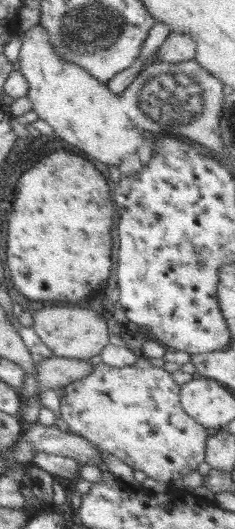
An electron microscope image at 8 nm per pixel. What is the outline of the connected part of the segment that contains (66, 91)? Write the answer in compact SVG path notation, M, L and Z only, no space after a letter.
M38 24L38 26L35 26L31 30L28 30L22 34L22 47L19 52L18 60L20 61L19 71L26 77L26 80L28 81L29 88L27 97L32 103L32 111L36 112L40 120L47 122L52 127L52 130L54 130L54 132L56 132L56 134L58 134L58 136L64 140L64 142L67 142L70 144L70 146L75 146L76 150L78 150L78 152L82 152L82 154L85 154L84 156L86 156L89 160L98 160L98 162L103 162L102 166L106 166L108 169L110 166L119 166L119 164L122 162L122 158L124 158L126 154L138 153L139 155L143 155L143 158L147 157L145 153L146 138L141 135L141 132L148 130L142 130L142 128L138 128L138 126L136 126L136 124L130 120L130 116L126 116L126 108L122 108L122 100L118 99L118 95L110 92L109 88L107 87L107 83L101 83L99 80L96 80L80 65L72 64L71 62L60 58L55 53L53 46L50 44L50 35L48 35L48 32L46 29L44 29L44 27L42 27L42 25Z

